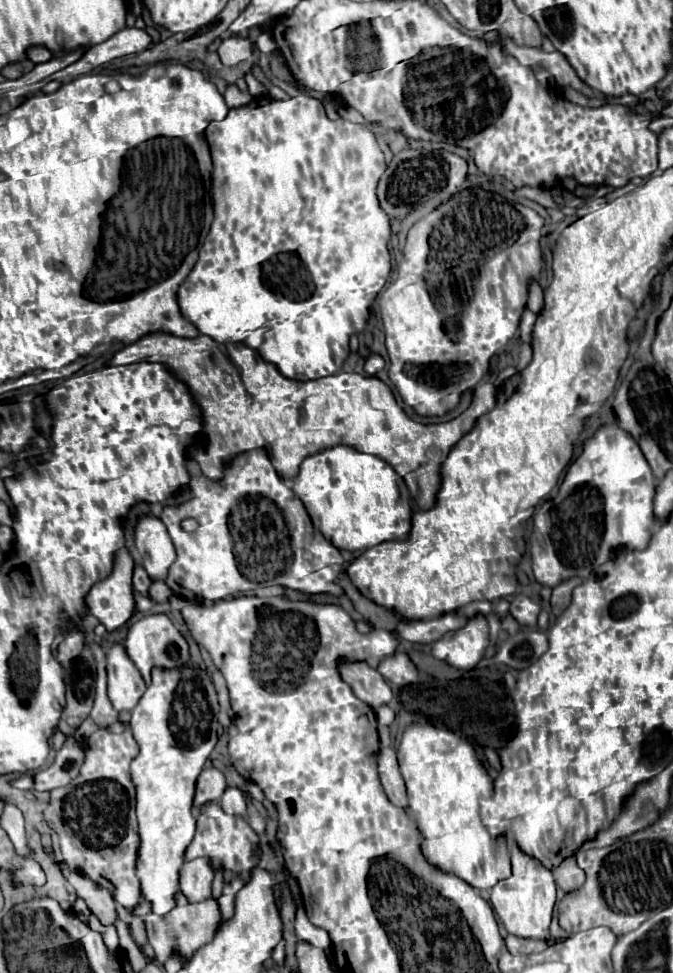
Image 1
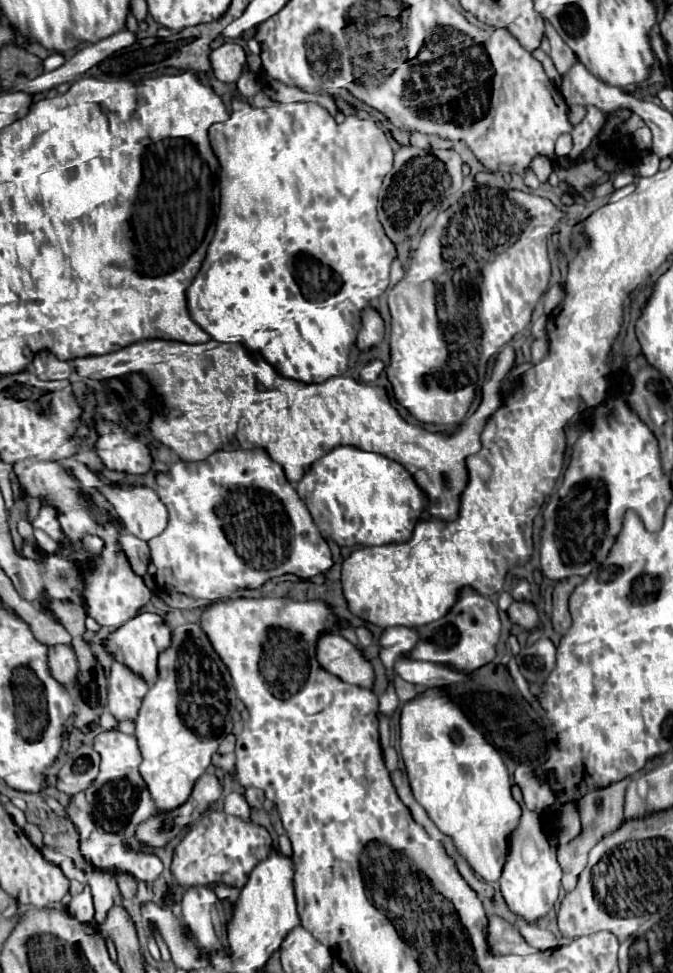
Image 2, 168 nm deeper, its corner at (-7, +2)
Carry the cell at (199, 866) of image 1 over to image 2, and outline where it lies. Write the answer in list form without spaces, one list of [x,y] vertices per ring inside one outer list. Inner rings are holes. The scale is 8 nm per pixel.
[[[197,885],[185,891],[181,901],[183,921],[191,937],[207,953],[227,949],[227,919],[223,905],[209,885]]]

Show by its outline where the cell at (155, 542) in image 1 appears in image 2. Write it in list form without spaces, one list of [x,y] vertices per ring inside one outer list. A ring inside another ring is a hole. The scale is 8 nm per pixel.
[[[73,458],[65,459],[61,463],[71,468],[82,486],[95,488],[101,495],[105,495],[107,501],[115,507],[115,511],[117,511],[119,519],[123,521],[125,529],[129,533],[133,533],[135,537],[139,537],[143,541],[149,541],[149,539],[157,537],[165,529],[165,525],[167,525],[167,509],[165,509],[165,505],[161,503],[161,499],[157,497],[157,493],[151,487],[145,487],[145,485],[125,485],[125,483],[107,485],[107,483],[99,480],[85,464]]]

